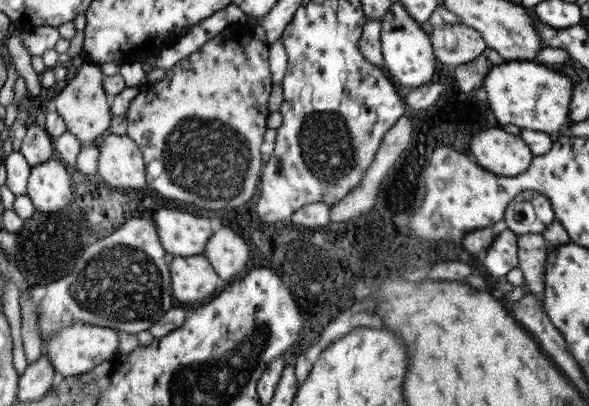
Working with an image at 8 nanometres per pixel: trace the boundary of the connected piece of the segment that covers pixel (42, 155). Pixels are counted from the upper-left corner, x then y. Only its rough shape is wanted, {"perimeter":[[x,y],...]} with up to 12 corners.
{"perimeter":[[35,124],[25,127],[18,151],[30,166],[47,161],[52,140]]}

